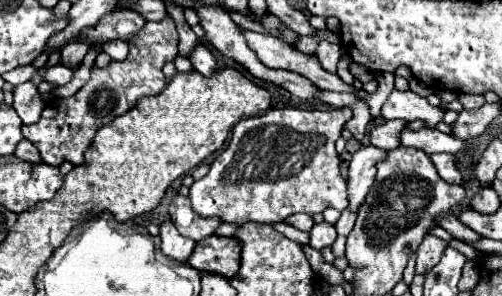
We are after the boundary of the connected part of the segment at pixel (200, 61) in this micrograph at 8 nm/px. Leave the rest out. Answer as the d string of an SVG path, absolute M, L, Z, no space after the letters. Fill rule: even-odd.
M196 44L190 52L190 62L194 66L194 70L202 72L204 76L210 76L210 72L214 72L216 68L216 60L212 56L212 52L204 46L204 44Z

